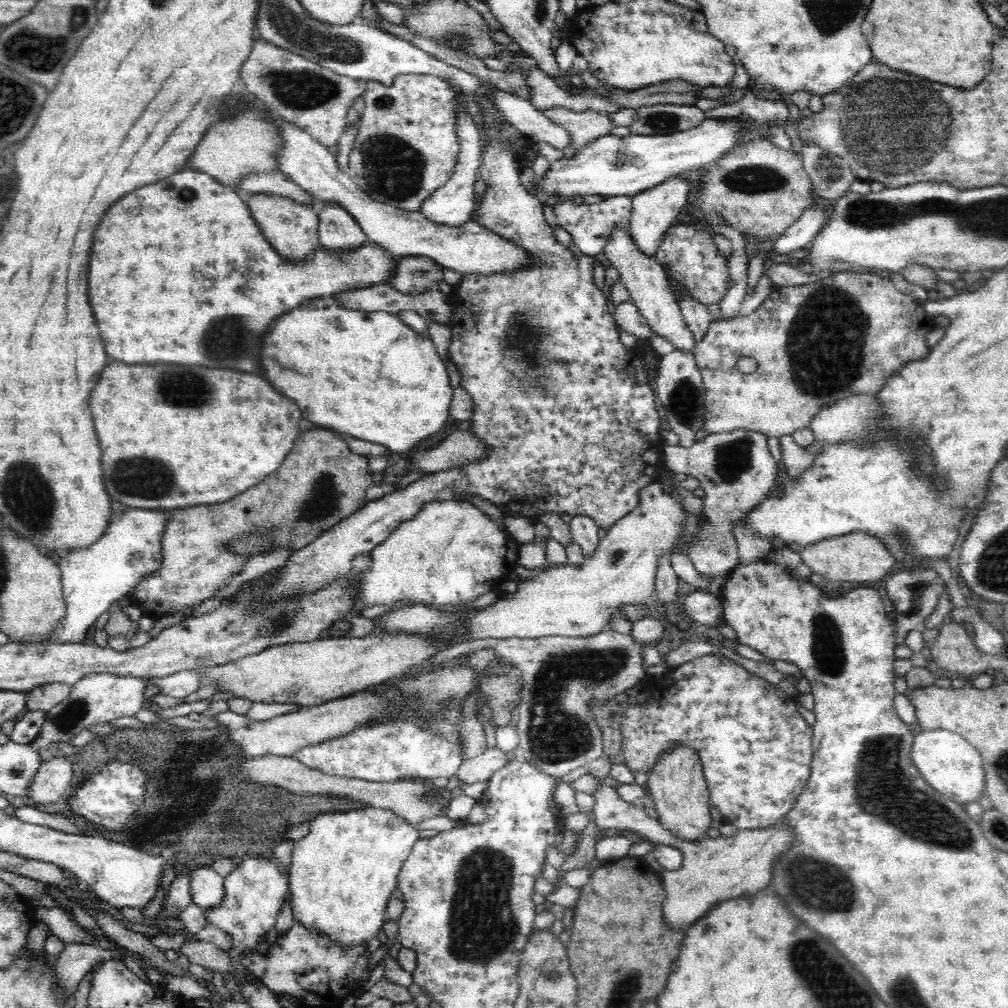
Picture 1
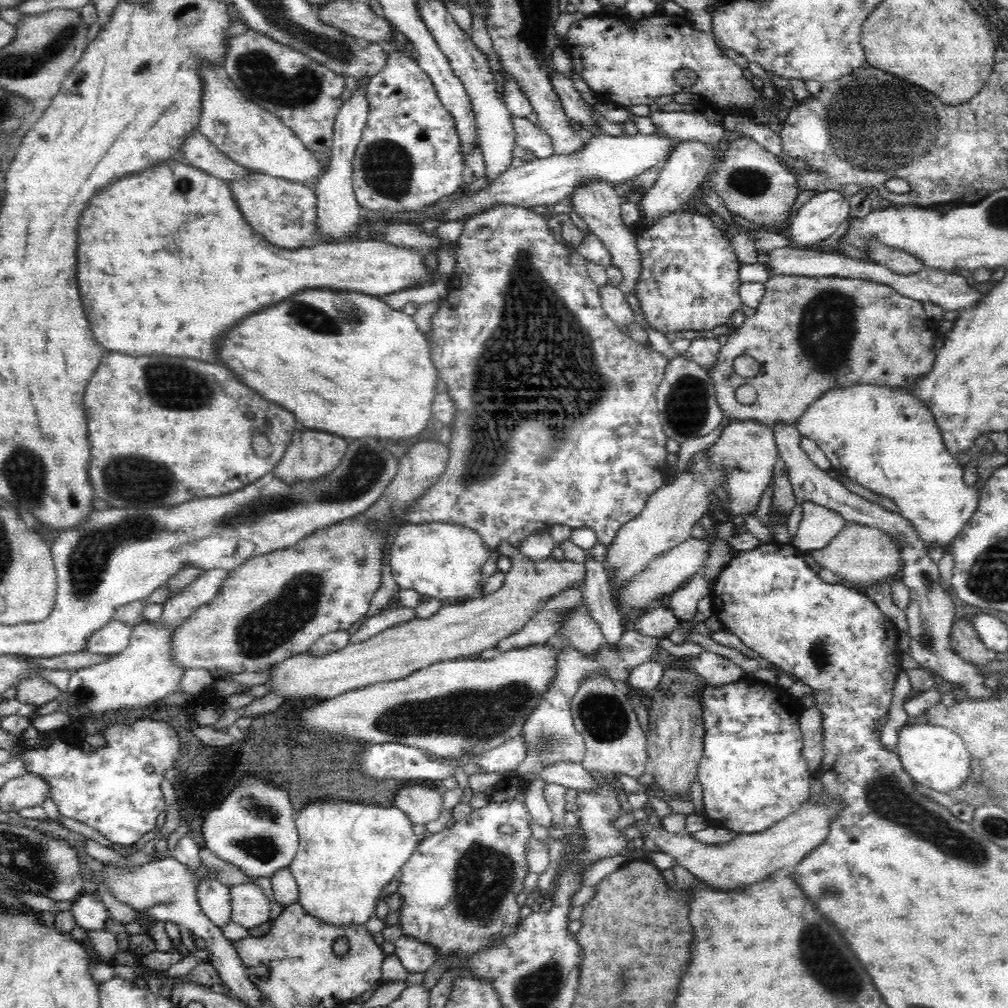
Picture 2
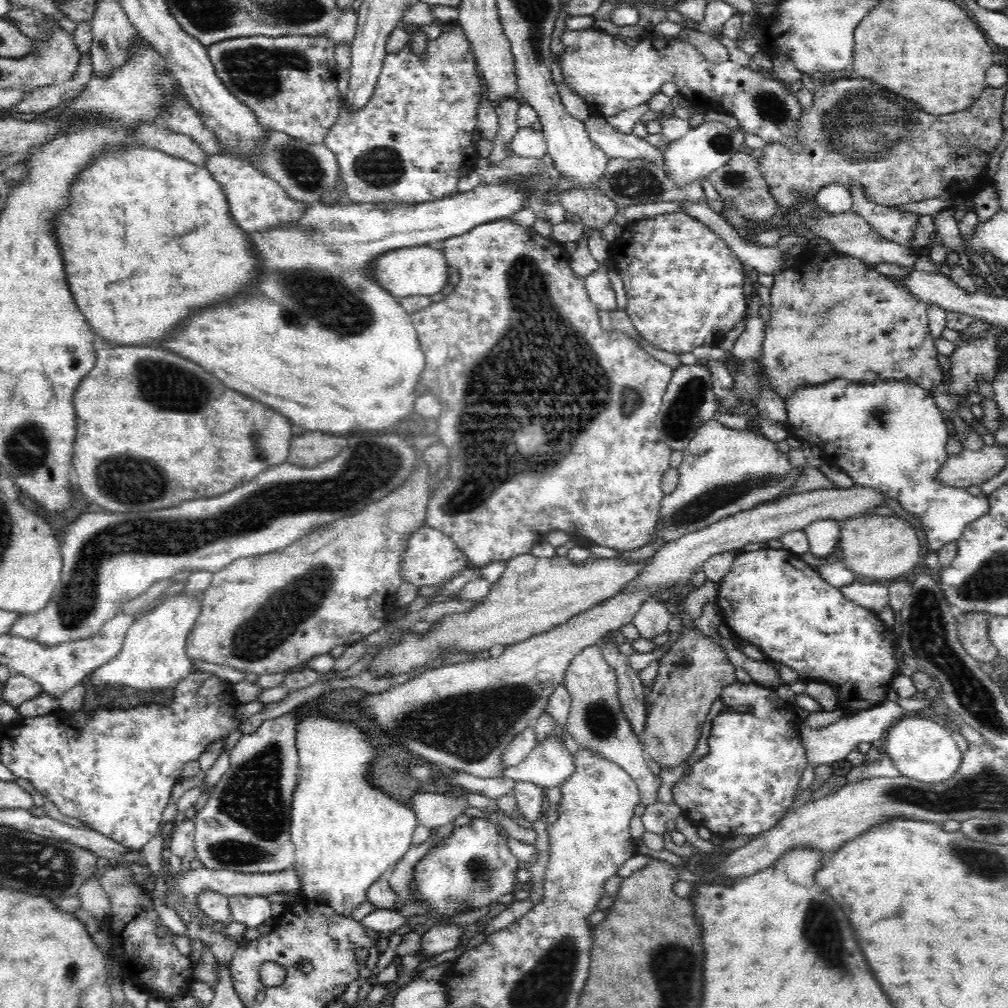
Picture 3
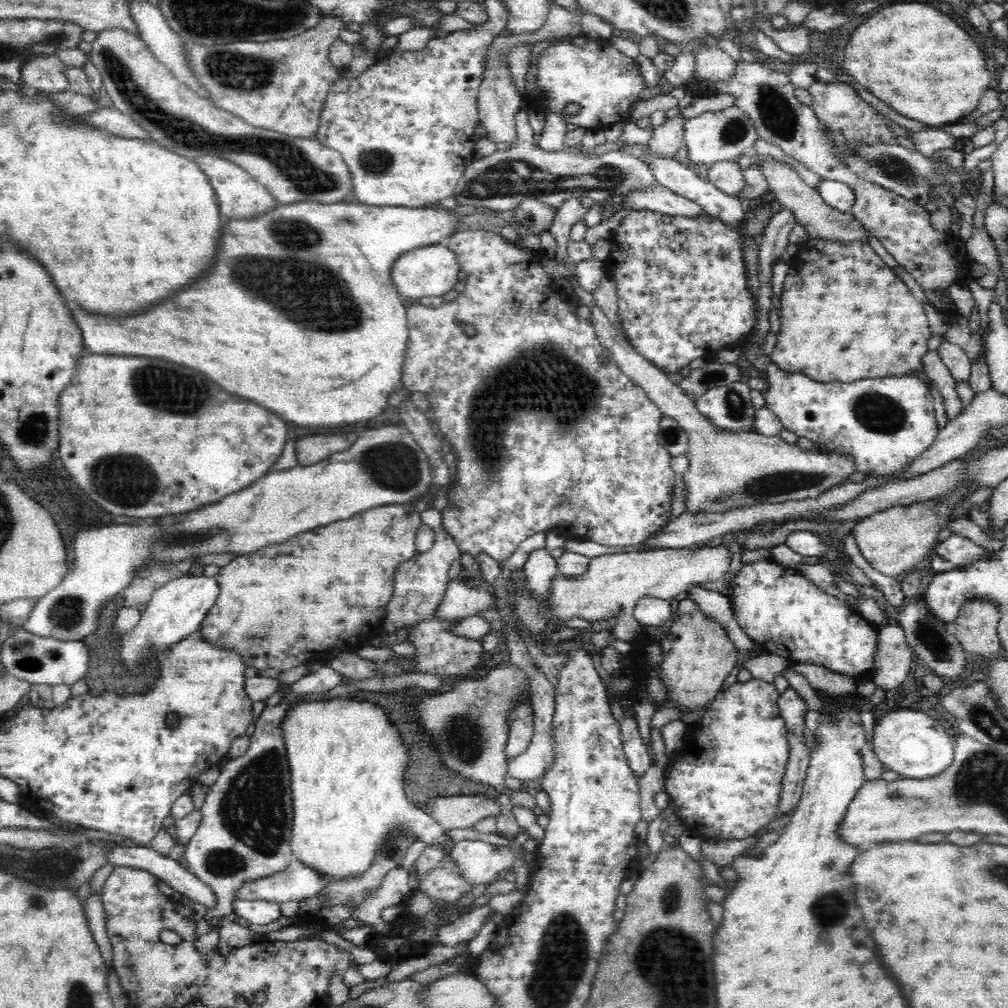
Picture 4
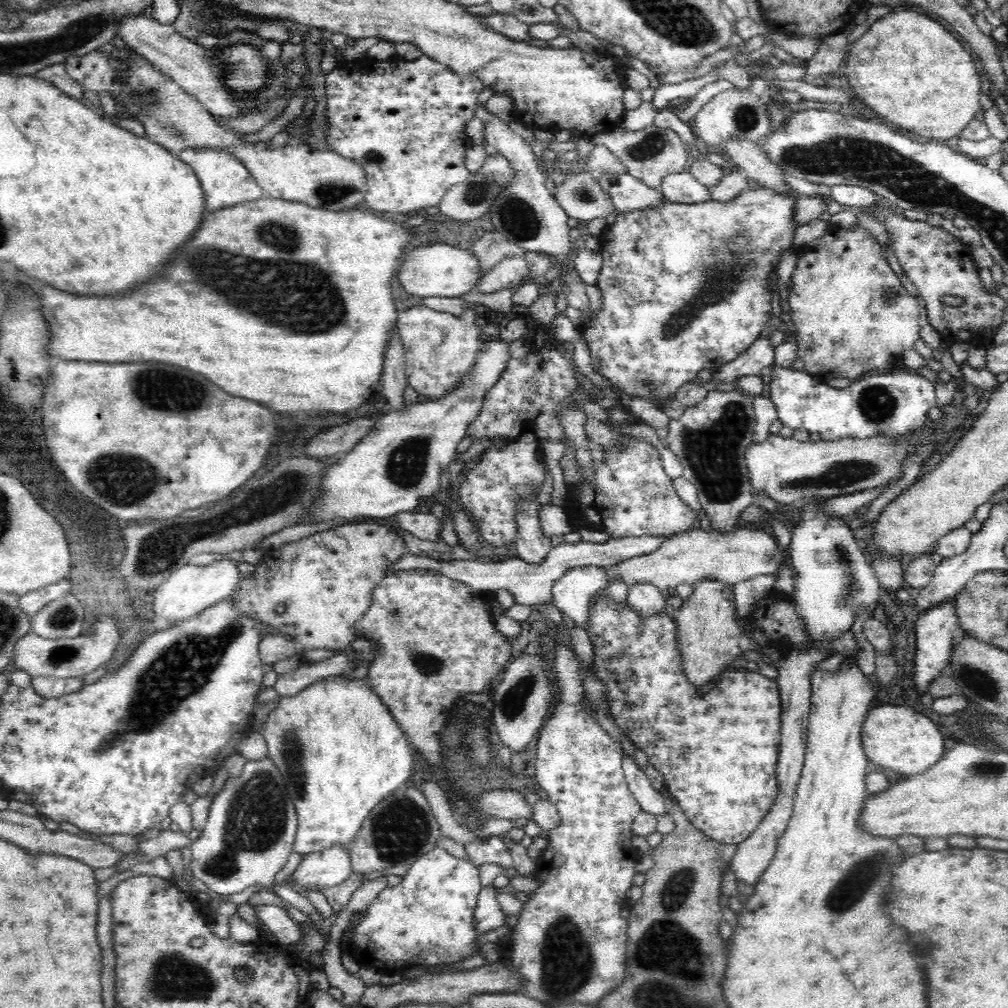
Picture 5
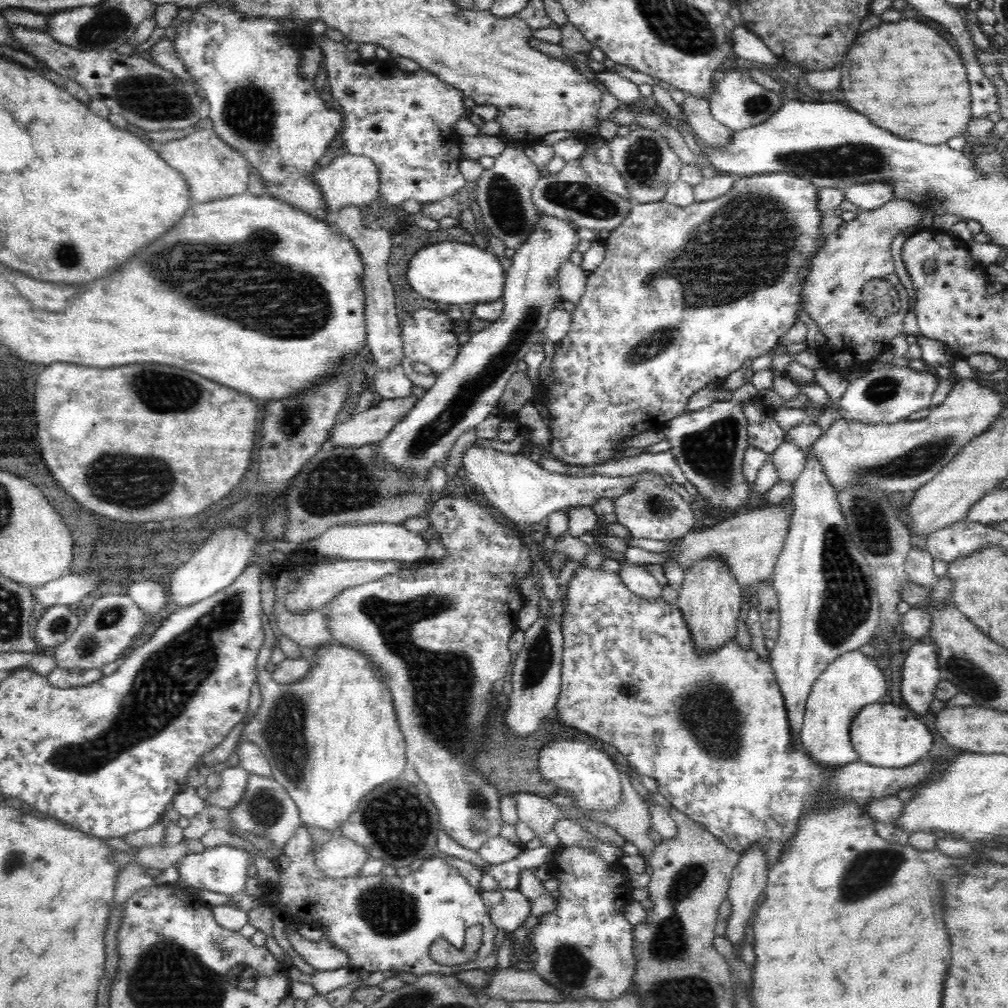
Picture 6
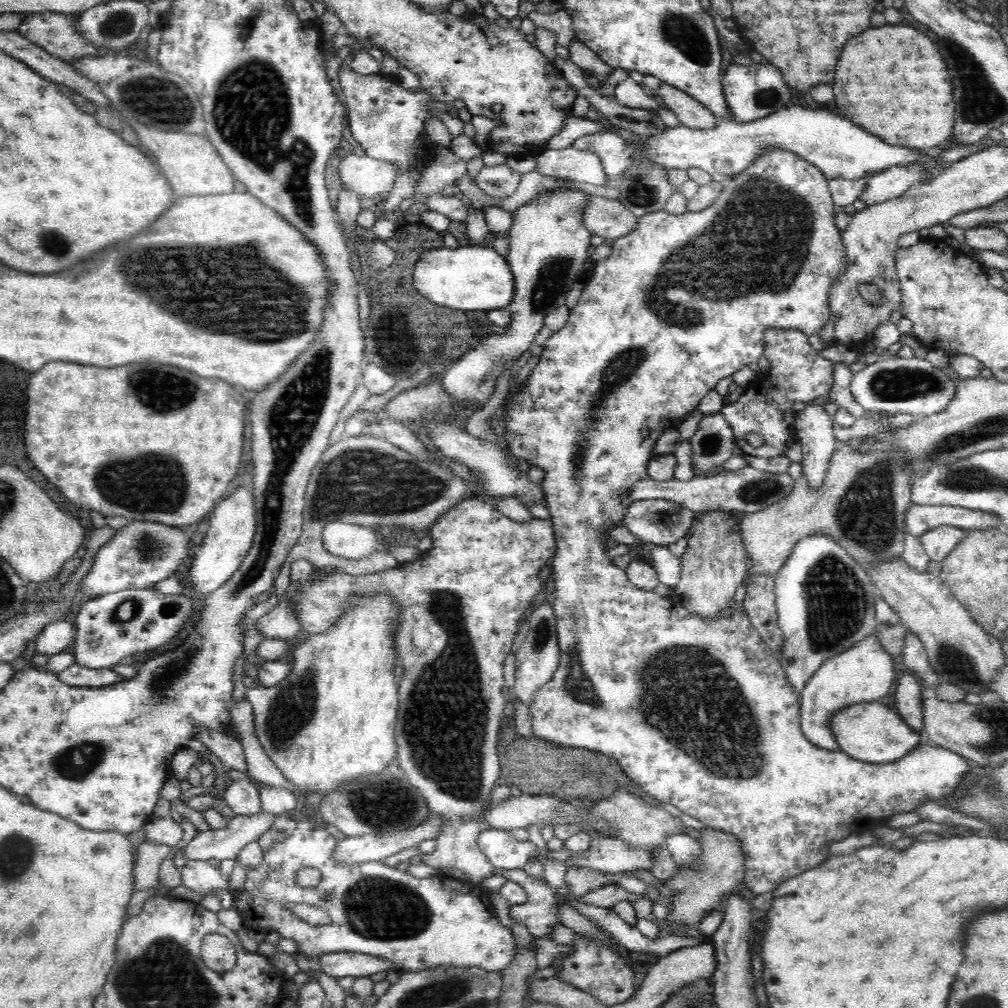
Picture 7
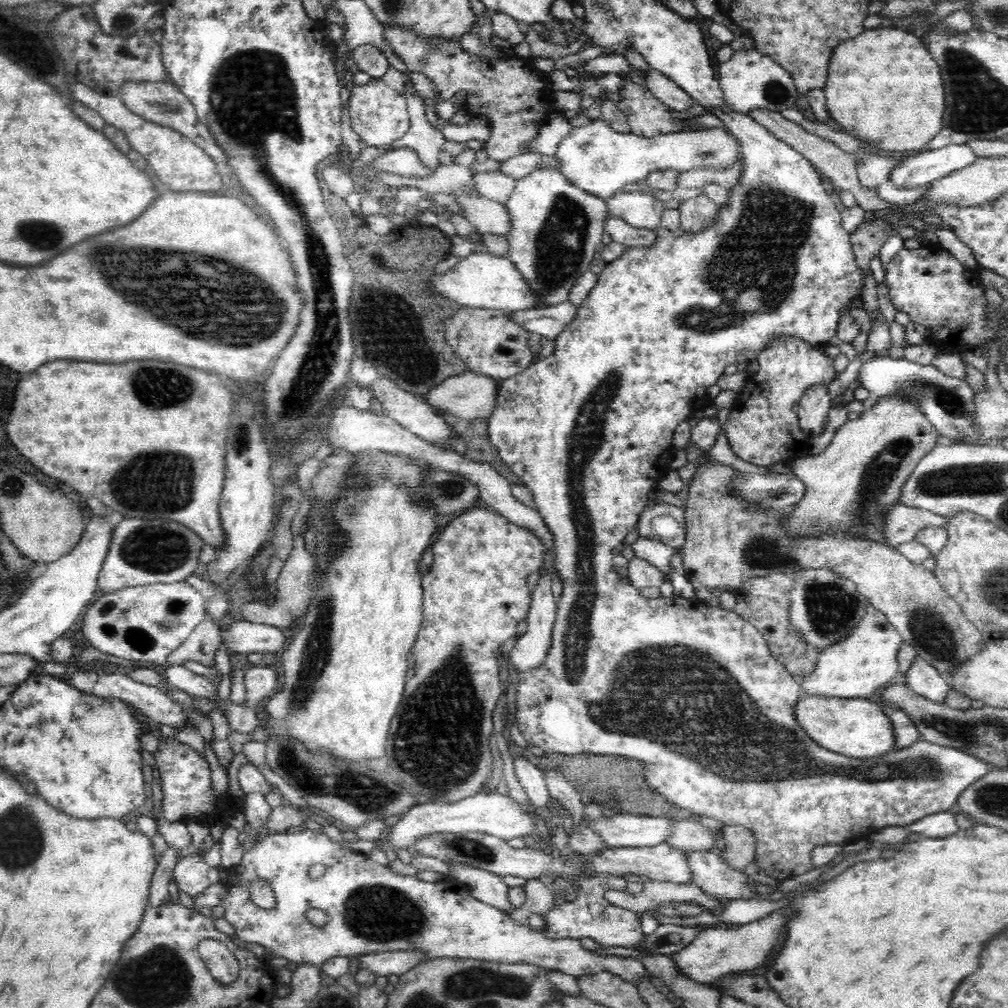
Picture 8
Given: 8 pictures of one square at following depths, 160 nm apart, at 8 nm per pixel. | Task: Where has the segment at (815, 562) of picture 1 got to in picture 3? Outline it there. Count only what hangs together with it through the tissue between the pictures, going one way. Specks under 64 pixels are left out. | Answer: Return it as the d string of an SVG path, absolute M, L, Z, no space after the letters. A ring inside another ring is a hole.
M861 515L842 522L839 536L842 562L859 578L896 579L917 566L920 539L914 527L899 516Z

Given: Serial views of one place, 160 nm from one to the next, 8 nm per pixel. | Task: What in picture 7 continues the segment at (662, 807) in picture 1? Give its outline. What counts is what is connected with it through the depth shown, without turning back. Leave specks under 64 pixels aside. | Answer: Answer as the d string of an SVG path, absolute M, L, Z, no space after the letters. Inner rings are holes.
M706 509L696 514L689 543L680 558L681 577L674 590L684 608L698 616L707 616L707 620L735 603L734 594L747 578L751 560L742 545L742 532L739 532L742 523L743 518L736 518L732 512L722 509Z

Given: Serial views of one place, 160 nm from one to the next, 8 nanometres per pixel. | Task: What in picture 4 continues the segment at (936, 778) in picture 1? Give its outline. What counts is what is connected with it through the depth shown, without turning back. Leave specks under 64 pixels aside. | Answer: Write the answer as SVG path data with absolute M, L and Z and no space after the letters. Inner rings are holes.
M898 708L873 718L872 722L875 727L870 748L887 770L894 770L902 777L920 779L938 776L952 764L955 738L946 734L938 718L934 720L920 710Z

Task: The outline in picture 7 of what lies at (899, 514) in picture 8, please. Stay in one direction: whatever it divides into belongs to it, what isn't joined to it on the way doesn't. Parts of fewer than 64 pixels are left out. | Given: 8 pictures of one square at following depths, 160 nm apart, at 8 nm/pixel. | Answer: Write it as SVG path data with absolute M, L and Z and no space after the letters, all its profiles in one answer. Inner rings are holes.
M912 504L907 508L905 522L907 534L915 537L943 525L966 530L1001 528L997 516L988 512L966 511L964 507L948 505Z

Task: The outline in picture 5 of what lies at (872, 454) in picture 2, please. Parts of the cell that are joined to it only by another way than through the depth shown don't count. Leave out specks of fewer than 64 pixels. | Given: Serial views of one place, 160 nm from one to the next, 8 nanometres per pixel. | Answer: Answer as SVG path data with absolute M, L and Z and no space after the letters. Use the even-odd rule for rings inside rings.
M772 364L770 373L770 397L776 411L778 421L784 427L807 430L812 434L820 434L822 441L841 440L842 437L856 436L866 439L872 436L904 436L912 433L928 423L928 411L936 406L936 385L923 378L918 373L904 371L894 374L876 374L860 380L851 380L848 388L832 388L826 383L820 383L808 373L797 369L788 369Z

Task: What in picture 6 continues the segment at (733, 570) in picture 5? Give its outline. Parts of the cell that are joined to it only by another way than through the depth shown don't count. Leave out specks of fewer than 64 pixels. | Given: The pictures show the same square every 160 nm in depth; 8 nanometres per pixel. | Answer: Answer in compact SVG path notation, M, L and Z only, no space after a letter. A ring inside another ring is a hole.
M762 505L762 510L759 506L745 509L744 514L735 513L734 518L728 516L727 519L710 528L697 526L695 531L688 532L665 551L673 552L674 556L672 559L668 558L667 562L681 566L685 572L696 561L718 557L728 565L732 576L743 587L769 581L779 554L783 551L788 518L782 510L770 512L770 507L768 510L766 507L768 506Z

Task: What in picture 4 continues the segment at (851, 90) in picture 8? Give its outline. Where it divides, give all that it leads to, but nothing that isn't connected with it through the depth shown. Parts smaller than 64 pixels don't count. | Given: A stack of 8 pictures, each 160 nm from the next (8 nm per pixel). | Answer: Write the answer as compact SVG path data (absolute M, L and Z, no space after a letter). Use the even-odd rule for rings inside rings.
M892 3L855 29L844 48L847 74L908 118L931 127L962 122L990 86L990 72L974 38L930 4Z

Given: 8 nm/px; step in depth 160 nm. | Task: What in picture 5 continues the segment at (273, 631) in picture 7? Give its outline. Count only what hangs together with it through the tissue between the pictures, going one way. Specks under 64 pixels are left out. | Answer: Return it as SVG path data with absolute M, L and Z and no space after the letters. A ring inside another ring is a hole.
M644 535L609 539L602 543L585 542L582 540L576 544L563 542L555 547L551 547L546 560L542 560L538 564L528 564L525 560L518 557L506 561L498 561L497 563L493 563L490 560L480 562L460 559L447 562L439 559L434 554L412 555L408 552L398 562L390 564L390 568L386 572L408 569L432 569L432 571L444 573L444 575L454 580L459 580L478 591L496 591L505 588L513 594L515 603L532 606L532 604L552 602L551 590L554 581L572 567L584 565L607 567L633 556L651 553L671 538L672 535L664 535L663 537L662 535Z

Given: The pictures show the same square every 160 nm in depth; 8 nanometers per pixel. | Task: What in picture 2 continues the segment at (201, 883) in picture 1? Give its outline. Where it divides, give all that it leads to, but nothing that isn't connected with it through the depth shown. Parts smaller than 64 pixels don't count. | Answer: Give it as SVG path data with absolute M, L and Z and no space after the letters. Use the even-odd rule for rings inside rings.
M204 879L196 890L199 905L207 918L218 927L224 927L231 920L231 891L226 884L216 879Z

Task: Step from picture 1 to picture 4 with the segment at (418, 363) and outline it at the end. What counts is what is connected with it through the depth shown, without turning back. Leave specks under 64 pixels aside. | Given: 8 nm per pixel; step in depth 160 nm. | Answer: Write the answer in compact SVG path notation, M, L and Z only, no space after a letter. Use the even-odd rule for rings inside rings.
M316 201L278 203L270 212L262 216L245 217L240 220L224 219L222 242L220 242L214 270L202 276L192 286L184 288L180 294L164 300L160 306L146 310L138 316L130 316L130 318L110 318L103 314L98 316L98 314L88 314L83 308L74 308L71 310L72 318L76 319L76 326L80 327L81 342L86 344L86 350L90 350L88 354L126 354L126 356L168 358L172 362L198 368L206 372L208 378L212 378L224 390L238 394L242 398L248 398L260 406L266 406L274 410L282 420L290 420L300 426L338 426L338 424L354 424L358 420L378 418L384 414L390 394L403 387L402 366L404 366L406 344L408 344L407 306L393 283L391 277L393 264L405 252L441 243L447 237L454 235L454 230L460 224L458 217L462 218L444 207L440 210L431 207L373 207L362 203L347 204L344 201L332 204Z

